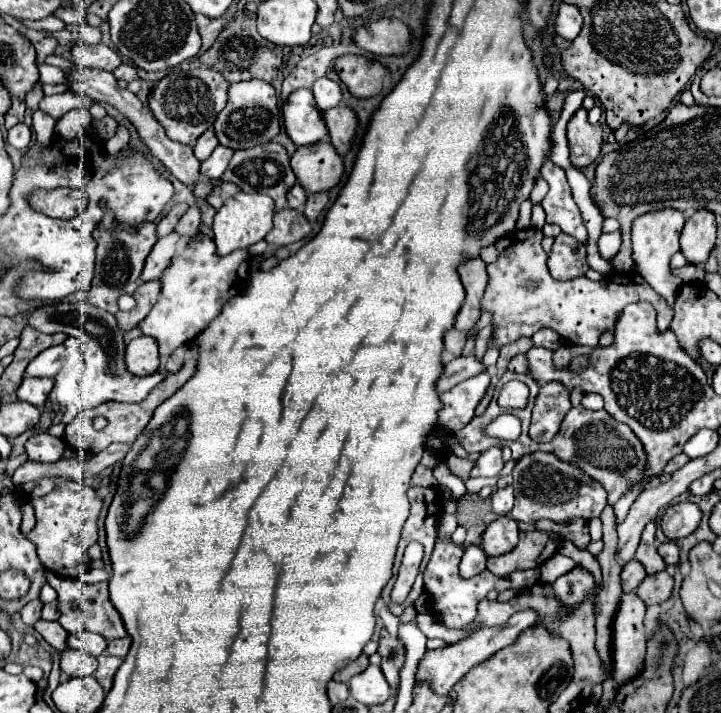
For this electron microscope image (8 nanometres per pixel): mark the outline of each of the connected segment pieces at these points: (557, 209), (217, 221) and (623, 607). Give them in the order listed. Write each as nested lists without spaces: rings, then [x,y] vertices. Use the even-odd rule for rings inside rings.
[[[546,159],[542,163],[540,175],[550,185],[548,195],[542,201],[542,207],[546,211],[546,223],[556,223],[562,227],[564,233],[576,238],[586,245],[588,240],[587,230],[584,226],[578,205],[572,199],[570,185],[566,181],[566,173],[562,167]]]
[[[238,193],[230,197],[222,209],[216,213],[212,229],[214,229],[214,243],[216,251],[220,255],[228,255],[236,249],[248,249],[250,245],[262,241],[268,231],[272,229],[272,217],[274,217],[274,201],[268,195],[260,193]]]
[[[624,593],[620,599],[620,607],[614,617],[614,633],[612,633],[612,677],[616,683],[626,683],[640,673],[646,655],[646,629],[644,629],[644,613],[646,605],[640,601],[636,593]]]

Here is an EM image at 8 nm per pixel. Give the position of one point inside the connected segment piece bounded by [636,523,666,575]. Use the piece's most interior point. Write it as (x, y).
(647, 555)

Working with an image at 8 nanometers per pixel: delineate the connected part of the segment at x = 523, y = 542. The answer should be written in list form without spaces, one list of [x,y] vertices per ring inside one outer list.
[[[520,531],[518,545],[506,555],[488,557],[486,569],[498,577],[504,577],[504,575],[510,575],[512,571],[518,571],[518,569],[540,567],[556,551],[558,551],[558,539],[552,537],[550,533],[540,533],[540,531],[522,533]]]

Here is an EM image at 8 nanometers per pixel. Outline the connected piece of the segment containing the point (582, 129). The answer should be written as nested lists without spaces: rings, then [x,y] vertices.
[[[578,109],[568,121],[568,145],[572,165],[582,169],[588,167],[600,153],[602,145],[602,127],[590,125],[586,119],[586,109]]]

